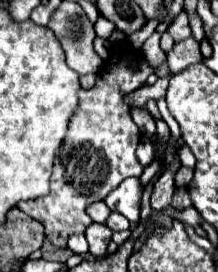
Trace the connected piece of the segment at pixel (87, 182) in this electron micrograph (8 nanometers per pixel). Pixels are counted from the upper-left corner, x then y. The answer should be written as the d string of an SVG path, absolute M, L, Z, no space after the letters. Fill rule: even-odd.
M127 43L113 47L105 71L97 77L97 85L79 93L79 109L71 117L67 137L55 157L49 195L33 201L21 201L17 205L23 213L37 219L45 227L45 237L55 249L67 249L71 235L85 233L87 205L103 201L107 193L117 189L117 185L121 185L127 177L143 173L143 165L135 157L141 133L129 115L129 107L123 103L123 95L139 89L151 73L153 67L147 65L139 51ZM131 59L139 63L139 71L129 69Z

